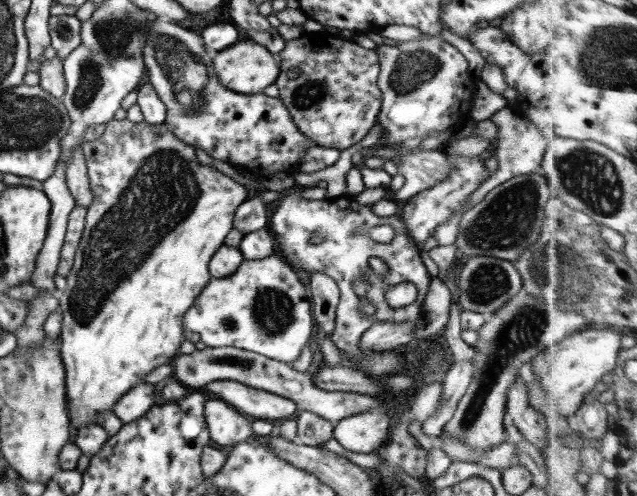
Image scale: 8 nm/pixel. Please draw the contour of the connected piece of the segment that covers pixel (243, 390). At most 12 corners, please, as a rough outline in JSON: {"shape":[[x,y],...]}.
{"shape":[[234,380],[202,387],[252,420],[294,418],[297,403]]}

